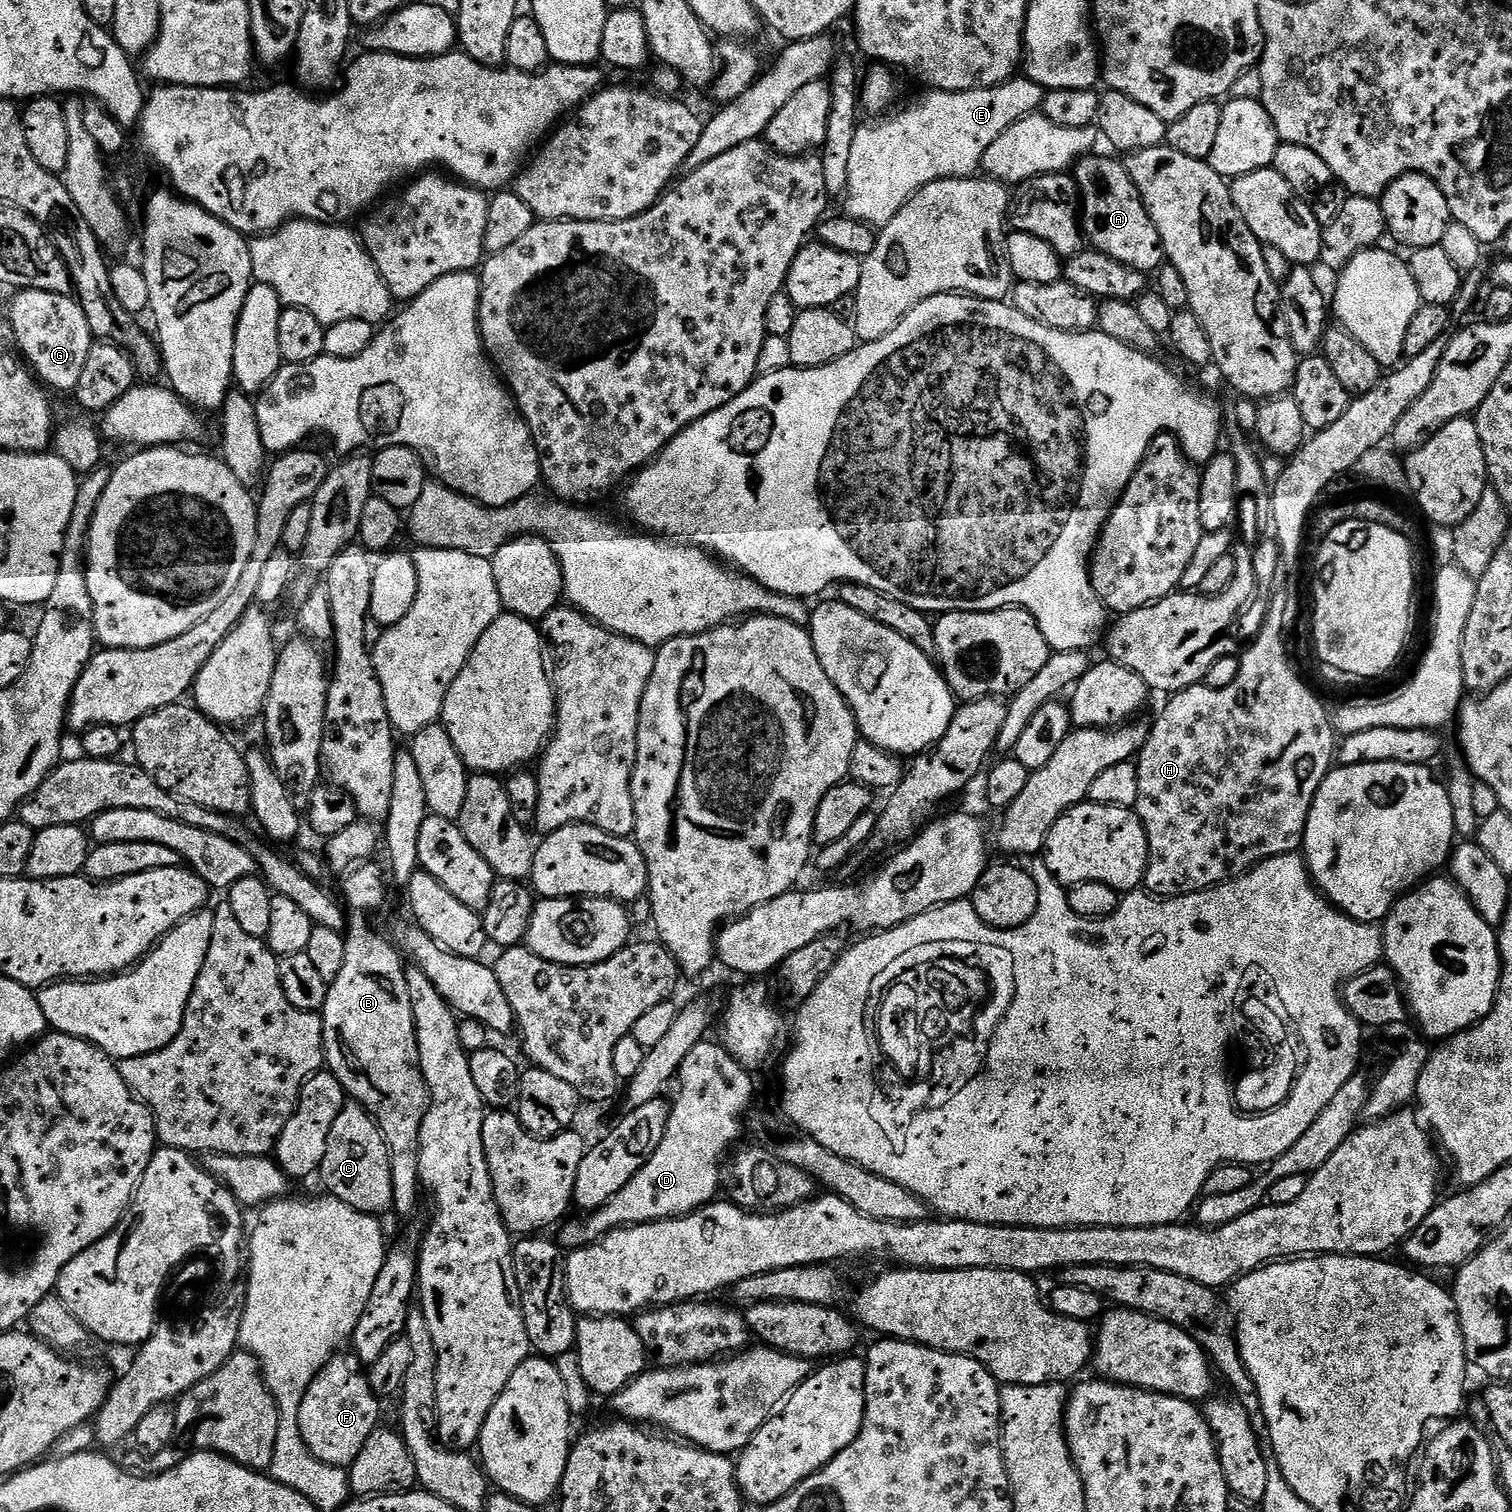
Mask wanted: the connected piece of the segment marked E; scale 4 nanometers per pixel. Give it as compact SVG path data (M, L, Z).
M1011 79L1005 84L995 84L992 88L975 88L965 92L928 90L925 96L918 97L909 108L901 112L893 111L877 119L880 120L877 124L861 123L854 134L854 147L850 150L848 190L843 201L843 211L864 224L883 226L890 222L890 218L894 218L894 214L898 214L898 210L902 210L902 206L906 206L914 193L930 182L975 177L981 171L986 150L1006 133L1007 128L1041 111L1045 88L1031 82L1016 83L1015 79Z

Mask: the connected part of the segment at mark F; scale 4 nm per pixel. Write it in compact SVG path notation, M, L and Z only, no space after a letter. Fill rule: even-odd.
M355 1354L344 1355L333 1356L331 1362L316 1375L314 1382L310 1382L310 1390L306 1390L306 1398L302 1398L298 1420L302 1438L306 1442L310 1454L314 1454L314 1458L318 1458L318 1462L347 1470L362 1454L362 1448L366 1446L366 1438L370 1438L370 1434L381 1423L380 1404L382 1404L382 1400L381 1397L374 1394L360 1359Z

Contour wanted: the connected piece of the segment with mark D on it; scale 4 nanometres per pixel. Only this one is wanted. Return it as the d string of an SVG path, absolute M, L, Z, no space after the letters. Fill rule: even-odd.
M703 1042L694 1046L680 1066L680 1097L671 1105L672 1113L662 1146L654 1150L650 1162L646 1162L646 1166L642 1166L642 1170L638 1170L638 1174L634 1174L634 1178L610 1198L610 1202L587 1213L583 1217L585 1220L569 1219L559 1229L559 1243L568 1250L585 1248L617 1228L653 1224L656 1220L675 1220L713 1203L717 1199L716 1191L722 1188L722 1165L729 1155L728 1147L746 1132L746 1117L756 1096L752 1076L749 1069L742 1067L728 1053L723 1043Z

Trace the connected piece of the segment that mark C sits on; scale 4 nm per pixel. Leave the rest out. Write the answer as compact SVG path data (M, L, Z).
M345 1103L344 1109L338 1114L338 1118L330 1130L330 1142L326 1142L326 1158L322 1158L322 1166L318 1176L319 1179L324 1179L324 1184L328 1187L325 1189L331 1195L346 1202L354 1210L381 1214L380 1212L389 1211L392 1208L392 1179L390 1178L388 1147L376 1120L360 1104Z

